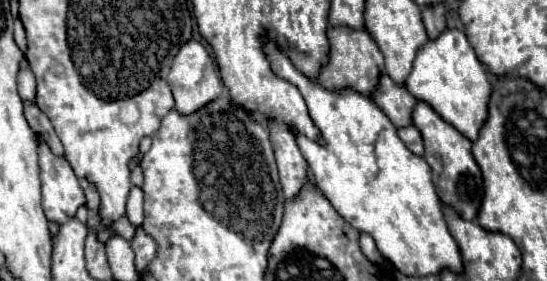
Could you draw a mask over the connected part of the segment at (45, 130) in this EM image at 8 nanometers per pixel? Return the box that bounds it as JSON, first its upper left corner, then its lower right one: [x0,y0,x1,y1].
[23,100,65,156]

